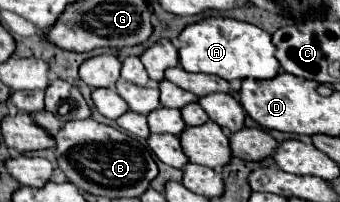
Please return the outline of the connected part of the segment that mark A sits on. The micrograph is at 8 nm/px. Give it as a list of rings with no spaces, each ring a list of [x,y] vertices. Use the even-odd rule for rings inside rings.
[[[209,17],[201,23],[189,25],[179,35],[179,59],[181,67],[189,73],[211,73],[223,77],[225,81],[233,79],[273,79],[279,73],[279,61],[275,57],[277,47],[271,41],[271,35],[263,29],[235,21]]]

